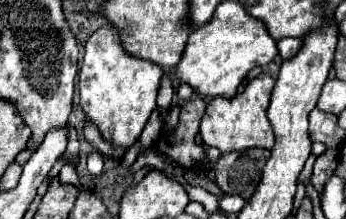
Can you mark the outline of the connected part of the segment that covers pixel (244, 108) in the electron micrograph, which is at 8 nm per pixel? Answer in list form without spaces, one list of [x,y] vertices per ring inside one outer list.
[[[260,74],[246,84],[246,88],[234,98],[214,98],[206,106],[206,112],[200,122],[200,136],[206,146],[214,146],[220,152],[246,150],[246,148],[272,148],[274,146],[274,130],[270,120],[266,118],[266,110],[270,104],[270,94],[274,90],[274,78],[270,74]]]

